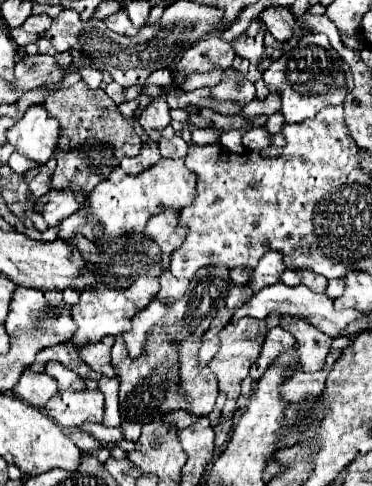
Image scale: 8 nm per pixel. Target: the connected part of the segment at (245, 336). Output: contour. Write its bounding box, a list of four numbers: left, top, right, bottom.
[208,318,268,420]

